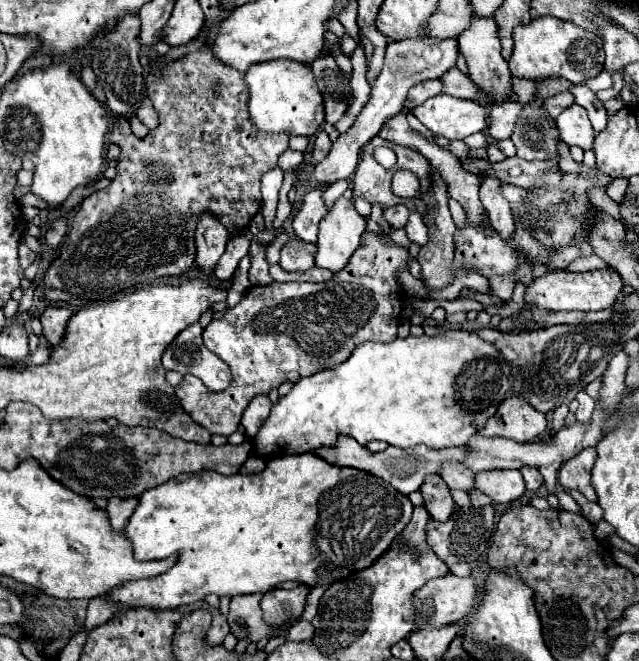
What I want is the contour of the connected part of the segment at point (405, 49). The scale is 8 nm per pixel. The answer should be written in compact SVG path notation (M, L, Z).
M407 38L407 40L401 40L401 42L391 42L387 46L383 70L381 70L381 74L377 76L377 80L371 88L369 102L365 104L365 108L357 116L355 124L333 142L327 158L323 162L319 162L307 174L307 184L313 188L313 186L319 186L319 184L333 184L337 180L347 180L357 168L361 146L367 144L371 138L375 138L379 134L383 122L403 108L409 88L415 86L421 80L441 78L451 66L455 66L457 56L459 56L459 50L457 50L457 40L455 38L447 38L447 40L409 40Z

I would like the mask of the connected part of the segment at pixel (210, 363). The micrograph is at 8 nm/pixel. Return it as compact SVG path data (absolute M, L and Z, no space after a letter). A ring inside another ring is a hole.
M191 324L179 332L163 354L163 366L165 370L175 370L183 376L195 374L207 388L227 390L231 384L231 372L221 358L207 352L201 332L203 328L199 324Z

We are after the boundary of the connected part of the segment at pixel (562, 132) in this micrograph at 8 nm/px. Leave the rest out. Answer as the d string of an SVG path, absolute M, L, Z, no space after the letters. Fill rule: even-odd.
M573 104L567 110L563 110L557 116L557 130L559 130L559 138L567 146L579 146L583 150L593 150L595 130L583 106Z

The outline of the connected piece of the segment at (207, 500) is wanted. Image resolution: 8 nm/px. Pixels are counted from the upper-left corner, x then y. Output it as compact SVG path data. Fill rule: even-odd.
M311 453L269 458L265 470L259 474L223 476L213 470L181 474L143 492L127 528L123 530L137 560L145 562L177 556L177 562L153 580L125 582L111 588L103 600L115 604L119 612L125 608L171 610L183 606L185 594L193 594L193 602L197 602L205 600L207 594L237 596L269 592L287 580L301 582L309 588L329 586L357 570L369 568L405 528L411 520L411 512L413 506L409 498L391 488L385 480L357 468L329 464ZM331 532L333 548L325 548L325 538Z

